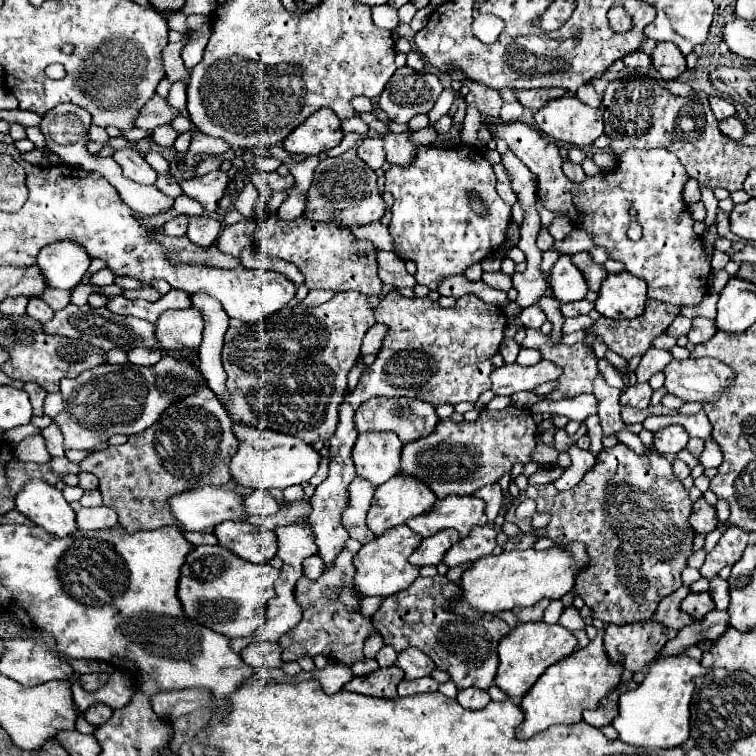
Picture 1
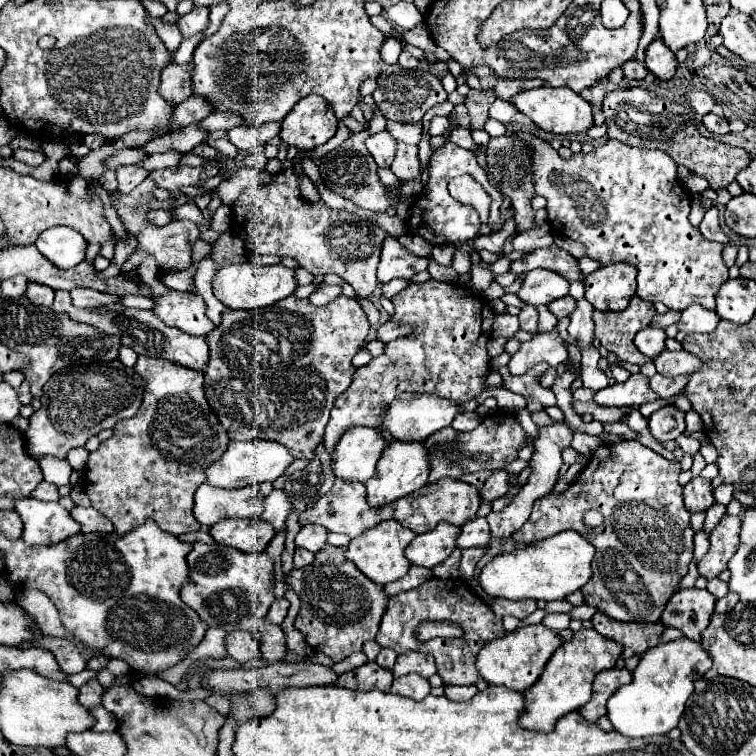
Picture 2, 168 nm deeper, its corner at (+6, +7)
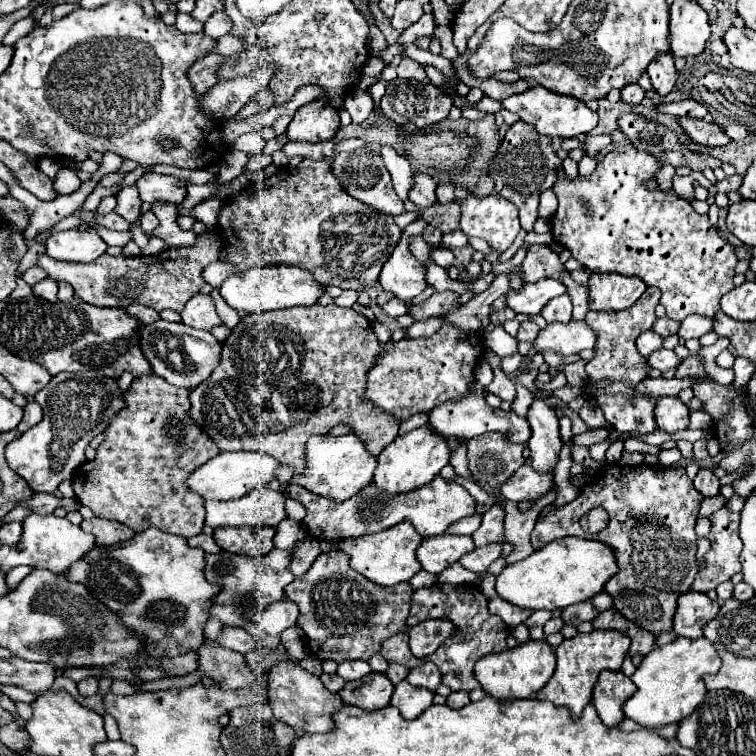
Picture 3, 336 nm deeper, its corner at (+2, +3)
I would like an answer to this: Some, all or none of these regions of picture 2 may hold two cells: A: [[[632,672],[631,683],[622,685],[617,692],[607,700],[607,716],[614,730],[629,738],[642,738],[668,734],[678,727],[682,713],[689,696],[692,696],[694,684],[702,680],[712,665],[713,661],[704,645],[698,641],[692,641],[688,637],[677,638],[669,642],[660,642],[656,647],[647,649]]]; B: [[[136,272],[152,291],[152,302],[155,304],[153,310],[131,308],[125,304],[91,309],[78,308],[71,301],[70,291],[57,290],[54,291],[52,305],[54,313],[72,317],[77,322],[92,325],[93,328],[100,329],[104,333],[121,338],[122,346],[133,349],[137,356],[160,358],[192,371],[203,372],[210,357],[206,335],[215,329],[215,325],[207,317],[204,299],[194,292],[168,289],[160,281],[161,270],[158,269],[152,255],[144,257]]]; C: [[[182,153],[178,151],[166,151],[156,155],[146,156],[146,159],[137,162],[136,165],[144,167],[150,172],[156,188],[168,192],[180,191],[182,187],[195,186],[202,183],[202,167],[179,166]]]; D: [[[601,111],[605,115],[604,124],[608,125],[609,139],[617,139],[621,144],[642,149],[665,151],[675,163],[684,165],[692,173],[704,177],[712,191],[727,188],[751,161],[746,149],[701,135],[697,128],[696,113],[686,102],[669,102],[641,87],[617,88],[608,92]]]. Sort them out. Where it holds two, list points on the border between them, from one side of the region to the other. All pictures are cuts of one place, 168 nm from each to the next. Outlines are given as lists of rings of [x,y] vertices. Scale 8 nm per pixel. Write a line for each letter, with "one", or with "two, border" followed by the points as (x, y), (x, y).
A: one
B: two, border (153, 310), (153, 313), (167, 324), (176, 326), (182, 331), (193, 335), (205, 336)
C: two, border (178, 165), (163, 167), (150, 172)
D: one

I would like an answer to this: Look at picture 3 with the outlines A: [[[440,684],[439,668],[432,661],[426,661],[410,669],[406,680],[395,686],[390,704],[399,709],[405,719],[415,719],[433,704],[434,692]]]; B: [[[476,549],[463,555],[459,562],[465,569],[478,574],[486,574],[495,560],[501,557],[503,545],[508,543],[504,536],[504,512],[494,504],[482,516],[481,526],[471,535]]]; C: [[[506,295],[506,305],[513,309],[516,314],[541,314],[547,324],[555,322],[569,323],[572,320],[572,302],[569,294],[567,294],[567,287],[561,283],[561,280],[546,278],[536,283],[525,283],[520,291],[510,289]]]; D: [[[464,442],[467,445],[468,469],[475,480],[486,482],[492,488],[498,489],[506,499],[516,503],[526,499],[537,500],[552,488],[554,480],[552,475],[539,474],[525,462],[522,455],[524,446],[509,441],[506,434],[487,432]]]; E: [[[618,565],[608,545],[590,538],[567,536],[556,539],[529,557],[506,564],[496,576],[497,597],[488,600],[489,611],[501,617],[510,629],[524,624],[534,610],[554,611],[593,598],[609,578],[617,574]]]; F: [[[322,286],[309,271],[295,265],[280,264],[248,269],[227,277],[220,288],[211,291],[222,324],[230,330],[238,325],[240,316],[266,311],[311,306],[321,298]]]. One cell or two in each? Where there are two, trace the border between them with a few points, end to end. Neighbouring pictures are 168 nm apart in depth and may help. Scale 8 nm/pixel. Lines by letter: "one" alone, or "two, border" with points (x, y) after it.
A: two, border (406, 681), (414, 686), (421, 686), (434, 691)
B: two, border (504, 539), (490, 543), (476, 548)
C: two, border (566, 293), (555, 296), (540, 313)
D: two, border (526, 462), (519, 466), (496, 488)
E: two, border (497, 596), (518, 607), (534, 609)
F: two, border (219, 288), (218, 290), (222, 298), (240, 315)

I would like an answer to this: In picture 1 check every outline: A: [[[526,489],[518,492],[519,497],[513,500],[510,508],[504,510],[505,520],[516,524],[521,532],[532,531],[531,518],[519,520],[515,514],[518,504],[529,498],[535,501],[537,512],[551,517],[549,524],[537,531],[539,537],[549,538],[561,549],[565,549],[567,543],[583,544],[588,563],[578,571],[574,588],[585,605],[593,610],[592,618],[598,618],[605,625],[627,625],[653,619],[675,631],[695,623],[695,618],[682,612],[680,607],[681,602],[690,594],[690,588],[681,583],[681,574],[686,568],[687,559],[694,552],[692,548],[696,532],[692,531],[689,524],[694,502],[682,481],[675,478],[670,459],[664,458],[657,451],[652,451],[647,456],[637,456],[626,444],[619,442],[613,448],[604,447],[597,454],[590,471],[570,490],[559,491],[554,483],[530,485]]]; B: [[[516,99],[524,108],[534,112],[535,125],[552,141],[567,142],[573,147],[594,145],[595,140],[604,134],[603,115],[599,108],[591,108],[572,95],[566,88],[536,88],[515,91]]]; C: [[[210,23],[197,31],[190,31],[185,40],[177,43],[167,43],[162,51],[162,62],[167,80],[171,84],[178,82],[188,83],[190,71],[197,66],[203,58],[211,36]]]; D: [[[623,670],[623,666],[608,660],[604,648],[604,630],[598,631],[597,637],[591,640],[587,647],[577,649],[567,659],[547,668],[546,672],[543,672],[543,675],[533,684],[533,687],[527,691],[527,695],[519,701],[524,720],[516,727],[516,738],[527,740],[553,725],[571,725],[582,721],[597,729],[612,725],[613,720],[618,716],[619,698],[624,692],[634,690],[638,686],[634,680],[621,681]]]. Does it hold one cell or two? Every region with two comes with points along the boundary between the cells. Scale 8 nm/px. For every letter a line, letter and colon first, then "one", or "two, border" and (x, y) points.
A: two, border (682, 585), (667, 594), (657, 604), (651, 616), (652, 618)
B: two, border (570, 94), (555, 97), (534, 112)
C: two, border (185, 40), (179, 55), (182, 64), (189, 71)
D: two, border (622, 681), (595, 709), (587, 708), (581, 714), (583, 720)

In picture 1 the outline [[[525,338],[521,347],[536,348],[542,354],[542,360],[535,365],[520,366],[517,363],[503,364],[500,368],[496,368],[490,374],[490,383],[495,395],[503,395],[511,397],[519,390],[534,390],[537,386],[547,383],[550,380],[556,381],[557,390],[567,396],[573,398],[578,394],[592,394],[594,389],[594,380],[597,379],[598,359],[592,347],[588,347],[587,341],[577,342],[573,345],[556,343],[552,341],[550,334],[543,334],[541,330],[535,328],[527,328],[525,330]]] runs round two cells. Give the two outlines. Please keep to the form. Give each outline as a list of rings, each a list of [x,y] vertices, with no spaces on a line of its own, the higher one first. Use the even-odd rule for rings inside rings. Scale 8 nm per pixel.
[[[527,328],[525,332],[525,338],[523,338],[523,343],[520,345],[521,347],[540,350],[542,359],[553,362],[562,368],[563,372],[555,382],[559,392],[565,394],[567,398],[573,398],[574,396],[578,396],[578,394],[593,393],[594,380],[597,379],[598,376],[598,359],[592,347],[588,347],[587,341],[566,346],[566,344],[561,342],[556,343],[556,341],[552,341],[550,334],[543,334],[539,329]]]
[[[540,360],[535,365],[531,366],[520,366],[517,363],[503,364],[500,368],[496,368],[490,374],[490,383],[492,383],[492,390],[495,395],[503,395],[505,397],[511,397],[519,390],[534,390],[537,386],[551,381],[557,381],[559,375],[563,372],[562,368],[557,366],[557,364],[550,362],[548,360]]]

